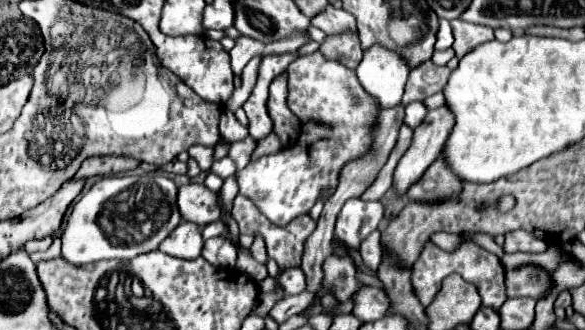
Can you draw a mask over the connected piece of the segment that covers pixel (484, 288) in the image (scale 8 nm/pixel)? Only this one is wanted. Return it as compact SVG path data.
M429 241L423 247L419 259L413 263L413 287L415 287L417 297L419 297L423 307L429 305L429 299L435 299L436 290L440 289L443 279L453 273L459 273L465 281L477 285L477 289L481 293L481 299L483 299L483 307L501 307L507 301L507 293L505 293L505 269L503 269L503 263L501 263L501 259L497 255L489 253L487 249L479 247L473 241L463 241L451 253L439 249L437 245L433 245Z

